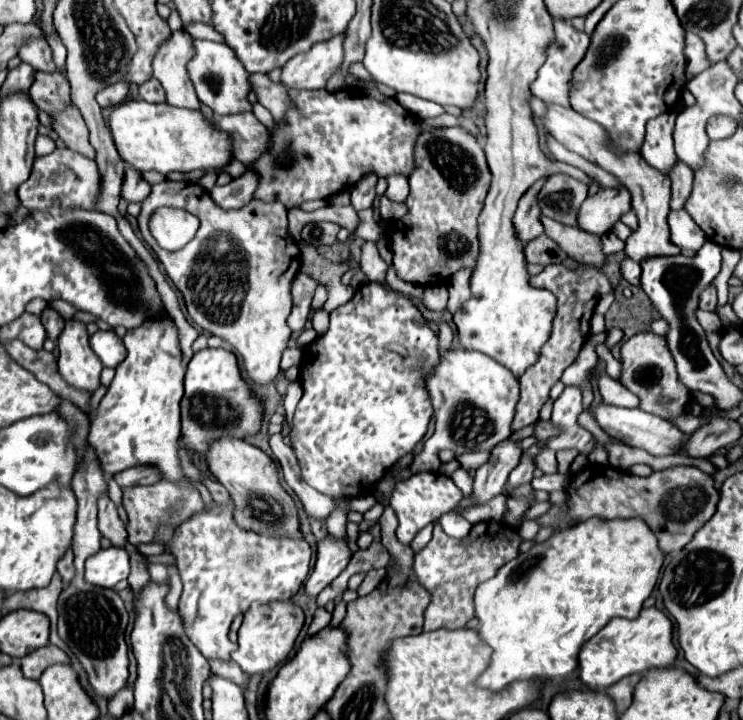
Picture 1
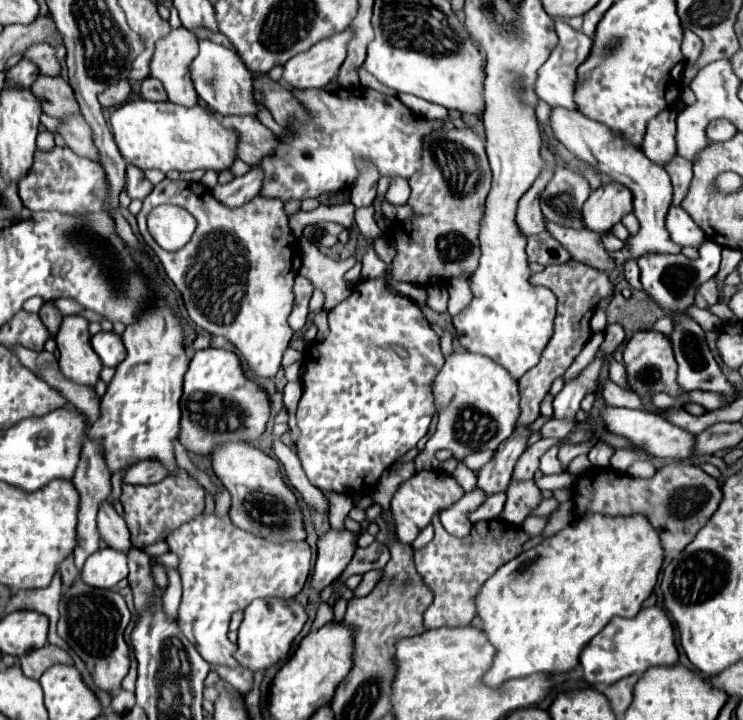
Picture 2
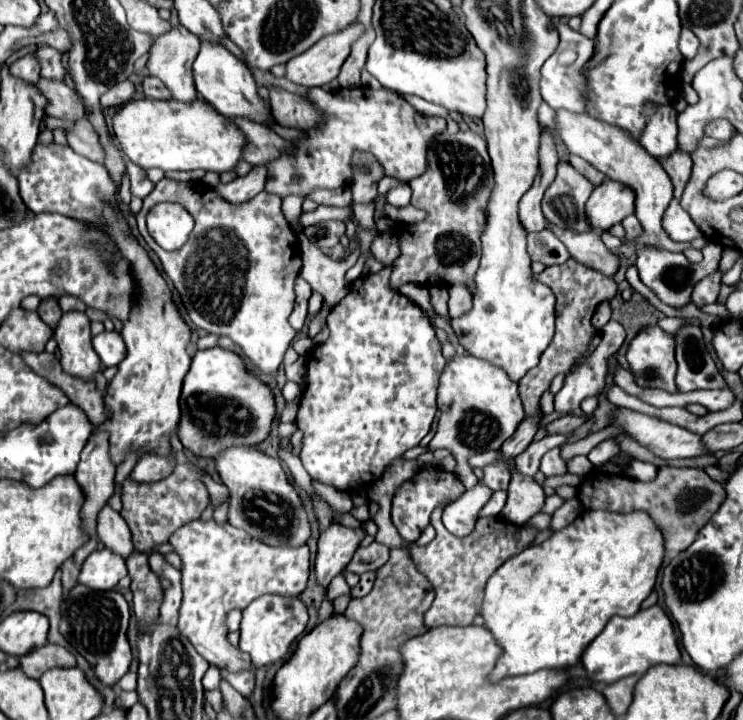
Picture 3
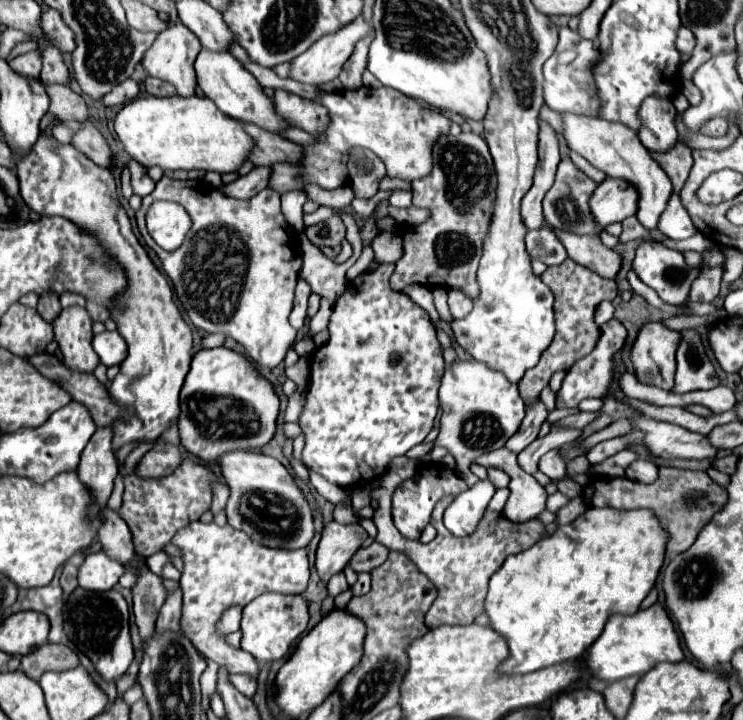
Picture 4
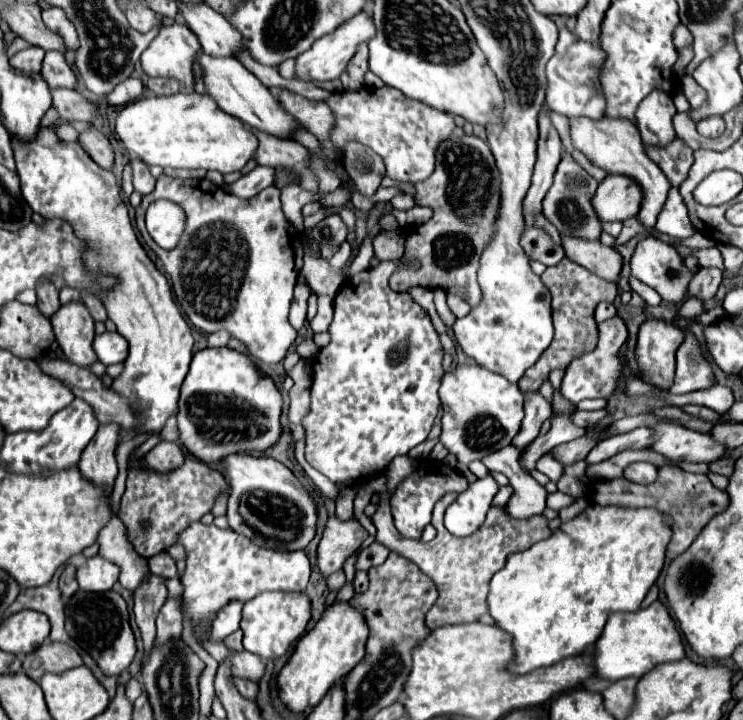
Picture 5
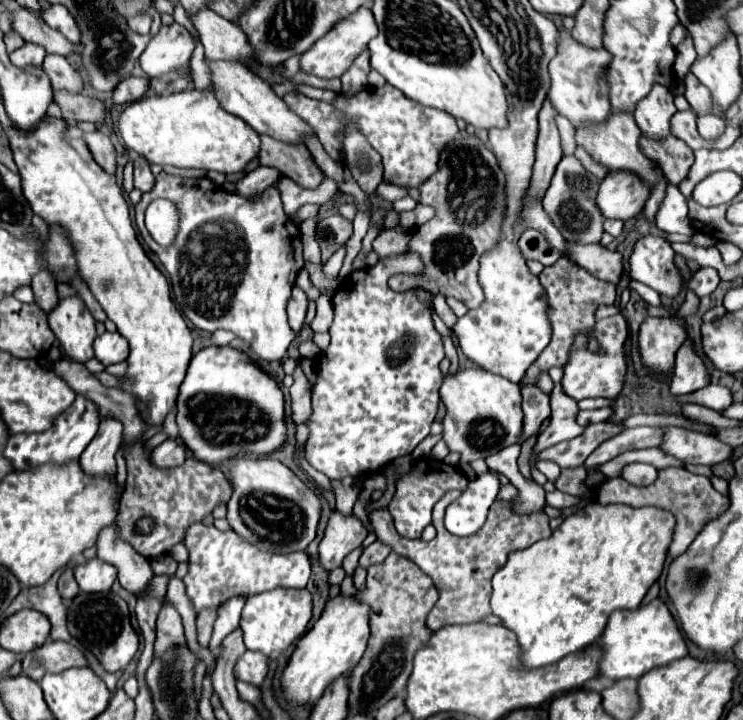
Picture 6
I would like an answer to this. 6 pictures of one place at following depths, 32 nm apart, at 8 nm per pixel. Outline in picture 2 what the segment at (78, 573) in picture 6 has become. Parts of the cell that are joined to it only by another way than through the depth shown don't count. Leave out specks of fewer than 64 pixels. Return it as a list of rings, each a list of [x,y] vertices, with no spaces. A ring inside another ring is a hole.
[[[104,548],[88,556],[80,578],[92,586],[92,588],[102,588],[110,590],[114,588],[122,578],[128,576],[128,564],[126,556],[122,552],[116,552],[112,548]]]

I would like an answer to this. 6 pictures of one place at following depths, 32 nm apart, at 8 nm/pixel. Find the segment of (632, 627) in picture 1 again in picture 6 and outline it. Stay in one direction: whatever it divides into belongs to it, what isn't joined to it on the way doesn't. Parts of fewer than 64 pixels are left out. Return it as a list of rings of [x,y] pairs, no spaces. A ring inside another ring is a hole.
[[[654,598],[652,602],[636,610],[612,612],[606,624],[606,630],[602,634],[602,648],[604,648],[604,658],[600,660],[600,672],[602,676],[608,676],[612,680],[622,680],[622,678],[638,680],[648,670],[666,666],[688,654],[688,648],[678,630],[678,624],[670,614],[668,606],[660,598]]]

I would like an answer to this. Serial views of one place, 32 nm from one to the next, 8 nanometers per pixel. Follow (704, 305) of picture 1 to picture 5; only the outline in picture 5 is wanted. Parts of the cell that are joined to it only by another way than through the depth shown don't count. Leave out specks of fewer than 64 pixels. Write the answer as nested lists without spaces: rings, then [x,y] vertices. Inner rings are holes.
[[[700,268],[696,276],[692,278],[692,284],[688,286],[688,292],[700,300],[714,298],[718,286],[720,286],[722,274],[718,268]]]

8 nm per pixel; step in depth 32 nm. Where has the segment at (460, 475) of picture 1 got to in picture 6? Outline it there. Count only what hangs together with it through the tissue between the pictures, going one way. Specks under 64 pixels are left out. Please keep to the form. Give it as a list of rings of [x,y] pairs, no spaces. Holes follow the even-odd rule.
[[[482,368],[460,370],[456,376],[446,376],[440,388],[440,398],[446,404],[444,440],[452,452],[460,452],[460,462],[488,458],[506,446],[520,440],[522,428],[522,398],[520,386]]]

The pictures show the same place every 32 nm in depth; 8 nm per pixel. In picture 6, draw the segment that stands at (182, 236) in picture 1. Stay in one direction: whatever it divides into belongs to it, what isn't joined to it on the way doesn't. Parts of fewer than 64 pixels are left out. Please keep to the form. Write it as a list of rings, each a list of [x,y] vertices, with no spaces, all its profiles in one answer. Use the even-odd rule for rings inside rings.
[[[154,200],[146,210],[146,228],[158,244],[170,244],[178,232],[178,212],[168,200]]]

